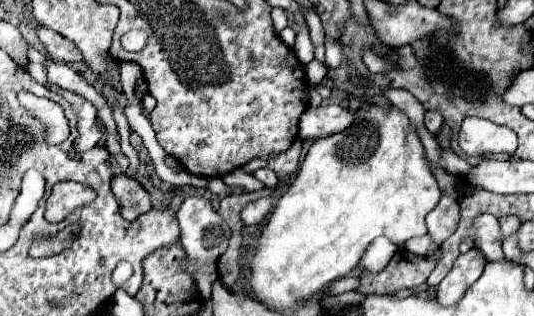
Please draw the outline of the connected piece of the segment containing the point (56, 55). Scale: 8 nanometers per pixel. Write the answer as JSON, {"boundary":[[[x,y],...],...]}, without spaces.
{"boundary":[[[40,27],[38,37],[54,61],[64,61],[64,63],[82,63],[84,61],[78,47],[72,41],[64,39],[60,33],[50,31],[46,27]]]}

